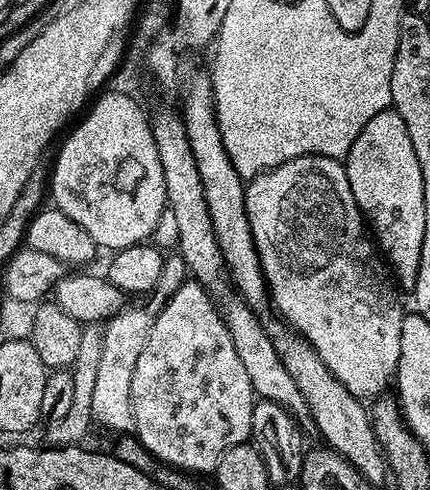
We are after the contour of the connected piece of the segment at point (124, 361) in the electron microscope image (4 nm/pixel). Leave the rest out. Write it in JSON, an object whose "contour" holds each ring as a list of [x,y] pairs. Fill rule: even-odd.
{"contour":[[[164,255],[161,278],[157,278],[157,286],[146,297],[147,308],[131,308],[124,306],[118,314],[106,321],[103,329],[103,349],[101,364],[97,366],[97,382],[93,385],[93,420],[116,434],[131,434],[135,430],[133,418],[133,402],[131,387],[133,386],[133,370],[137,370],[137,358],[145,346],[145,338],[149,330],[153,330],[155,313],[167,305],[167,300],[188,279],[186,264],[178,255]]]}

